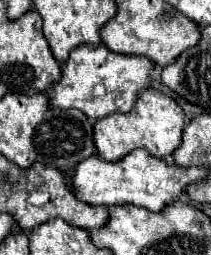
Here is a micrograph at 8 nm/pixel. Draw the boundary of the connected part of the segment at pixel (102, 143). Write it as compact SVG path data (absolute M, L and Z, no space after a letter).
M143 90L139 92L139 100L129 114L109 114L95 122L95 146L99 158L107 162L119 162L135 148L145 148L155 158L171 156L183 138L185 128L185 112L177 100L169 98L159 90Z

